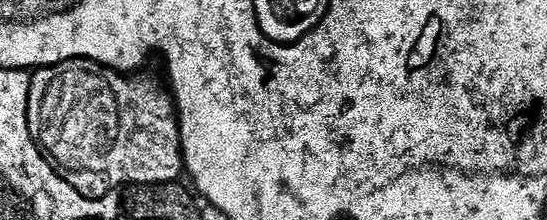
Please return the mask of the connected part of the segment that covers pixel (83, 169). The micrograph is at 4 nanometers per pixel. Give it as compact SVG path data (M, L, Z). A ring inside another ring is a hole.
M77 58L74 60L60 60L55 66L38 67L31 74L31 87L29 88L29 104L27 105L27 127L33 140L43 151L44 155L57 167L63 179L68 182L77 193L85 198L106 199L110 190L140 186L141 184L165 184L177 182L184 177L183 145L179 136L179 115L175 113L175 99L166 89L155 86L154 82L143 76L128 76L119 70L110 70L99 62L90 58Z

